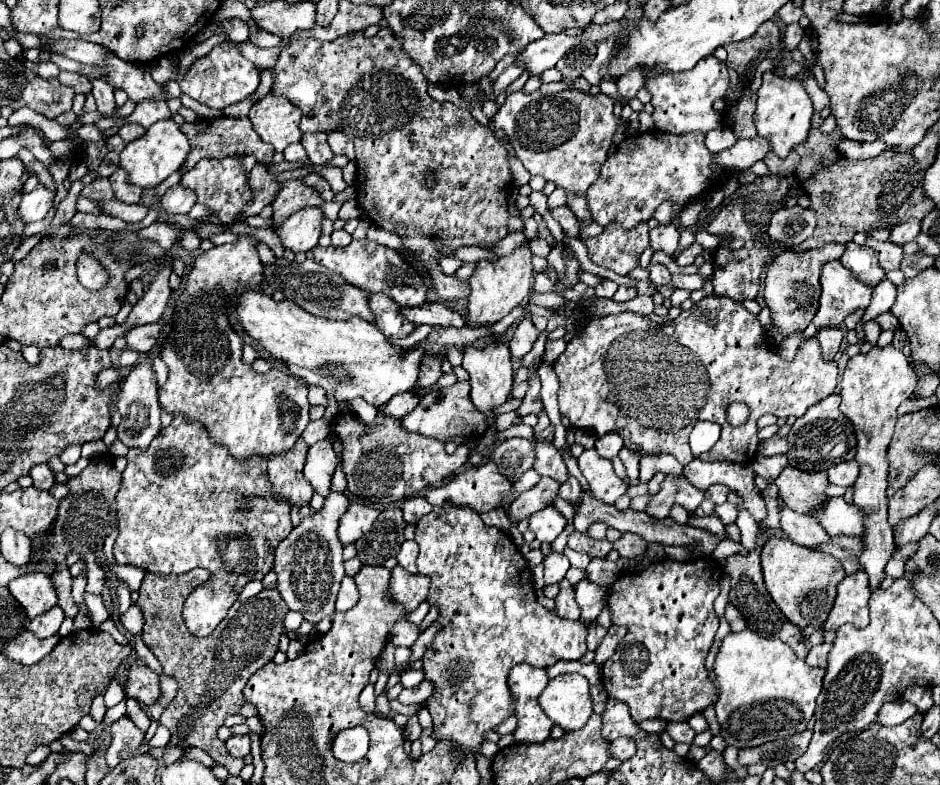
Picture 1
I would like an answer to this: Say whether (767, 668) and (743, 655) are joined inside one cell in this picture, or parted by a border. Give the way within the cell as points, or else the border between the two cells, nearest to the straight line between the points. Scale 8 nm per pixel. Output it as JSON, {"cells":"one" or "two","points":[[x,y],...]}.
{"cells":"one","points":[[753,668]]}

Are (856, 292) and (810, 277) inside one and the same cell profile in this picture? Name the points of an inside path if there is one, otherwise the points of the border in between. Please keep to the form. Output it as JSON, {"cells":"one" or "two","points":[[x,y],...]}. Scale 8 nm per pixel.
{"cells":"two","points":[[803,332],[814,320],[817,308],[820,306],[820,273],[823,264],[831,260],[840,260]]}

